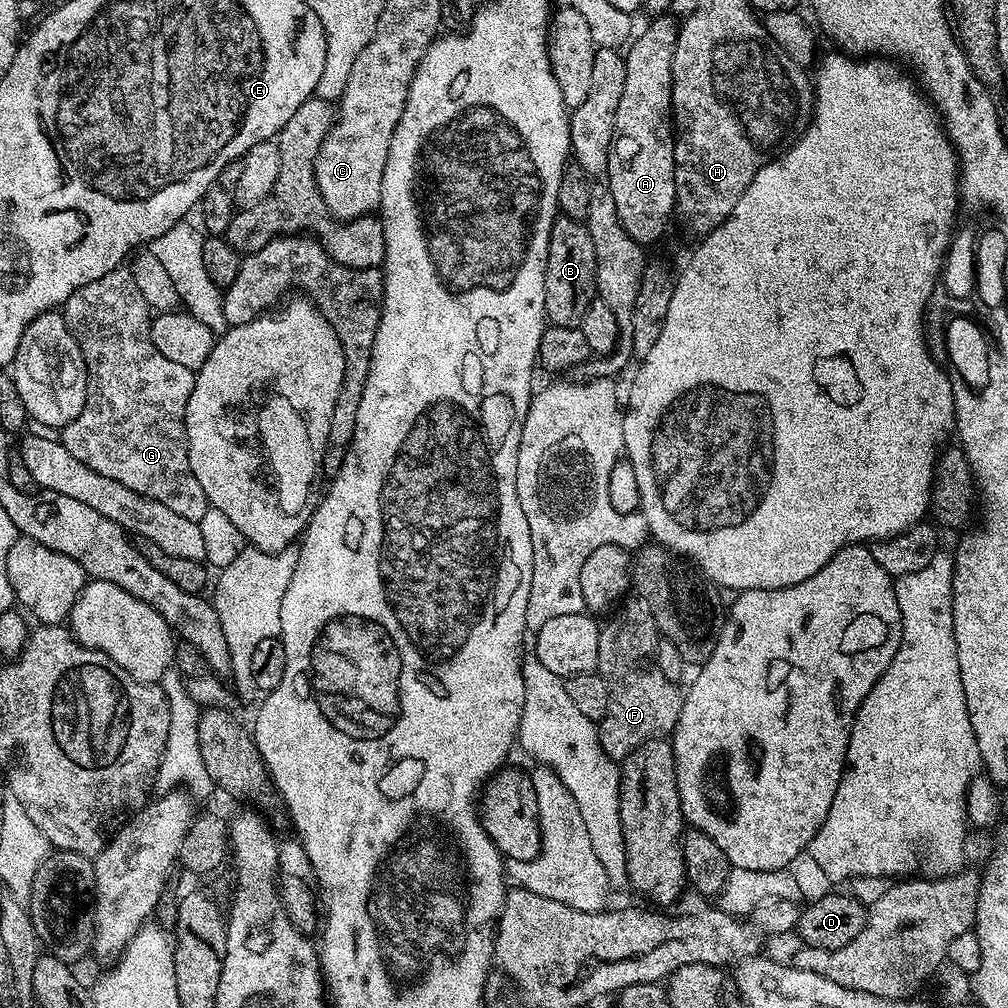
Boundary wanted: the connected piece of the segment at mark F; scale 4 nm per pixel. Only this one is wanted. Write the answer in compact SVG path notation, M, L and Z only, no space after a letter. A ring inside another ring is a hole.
M628 598L619 605L619 610L620 613L600 629L596 663L596 672L608 687L608 715L598 721L600 745L604 747L604 753L617 762L623 761L625 756L629 756L634 749L648 740L671 737L684 701L684 692L679 688L681 685L666 678L656 661L657 648L662 637L656 628L654 614L650 614L650 606L642 599Z

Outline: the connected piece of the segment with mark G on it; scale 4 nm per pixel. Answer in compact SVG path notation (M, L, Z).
M121 266L110 270L110 274L102 274L102 278L94 282L86 282L86 286L70 294L62 306L62 315L82 350L88 371L88 393L82 414L78 414L78 418L59 433L60 443L74 454L74 458L78 458L78 462L90 466L90 470L162 502L162 506L170 506L170 510L174 510L174 514L182 514L182 518L200 521L210 505L202 486L198 486L198 478L194 478L194 470L190 470L184 425L186 402L190 402L190 394L194 390L196 372L186 366L178 366L178 362L170 362L170 358L163 356L154 346L153 317L131 271Z

